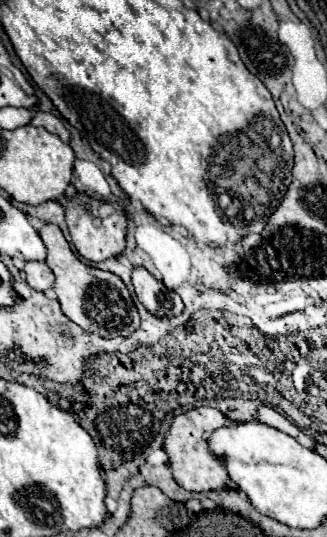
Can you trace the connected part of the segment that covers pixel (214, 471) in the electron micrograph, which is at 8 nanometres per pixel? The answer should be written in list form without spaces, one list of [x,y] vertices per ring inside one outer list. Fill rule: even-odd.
[[[200,406],[192,408],[180,416],[174,418],[166,440],[164,440],[164,450],[170,456],[170,468],[174,474],[174,480],[192,492],[208,492],[208,490],[222,490],[228,488],[230,476],[226,472],[226,462],[218,456],[214,456],[208,448],[206,434],[222,428],[226,424],[226,416],[210,406]]]

